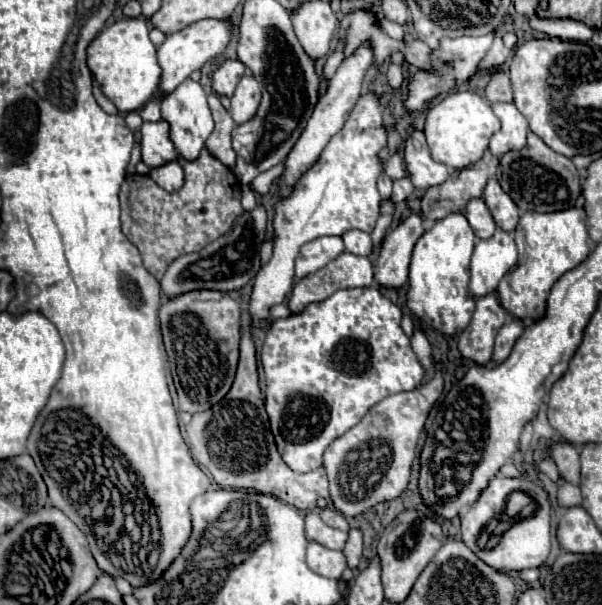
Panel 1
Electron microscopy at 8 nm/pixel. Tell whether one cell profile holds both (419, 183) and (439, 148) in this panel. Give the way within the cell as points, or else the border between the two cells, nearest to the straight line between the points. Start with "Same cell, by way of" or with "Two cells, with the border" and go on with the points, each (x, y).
Two cells, with the border (423, 131), (432, 159), (449, 167), (451, 172)

